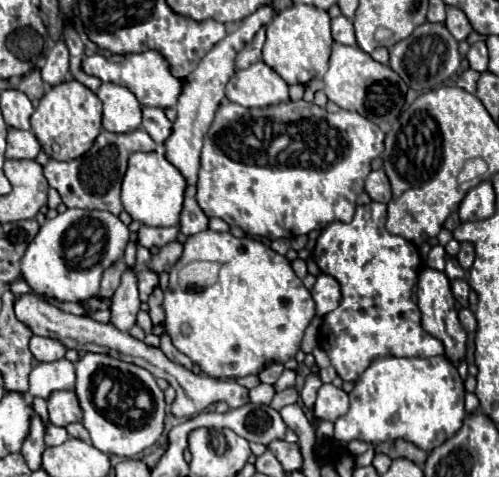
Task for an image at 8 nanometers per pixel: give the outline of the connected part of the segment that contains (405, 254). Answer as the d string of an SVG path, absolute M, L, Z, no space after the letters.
M370 202L366 206L356 208L354 220L350 224L332 222L322 230L320 238L316 240L314 248L316 264L324 274L334 276L342 288L340 306L322 318L320 328L322 338L318 338L318 344L328 354L332 366L336 368L338 376L344 382L356 382L362 376L364 368L368 368L368 364L372 364L376 358L384 356L428 358L444 354L444 344L438 338L424 332L418 304L412 298L412 290L418 282L418 272L422 264L418 248L402 236L392 236L386 230L384 222L386 222L386 204Z

